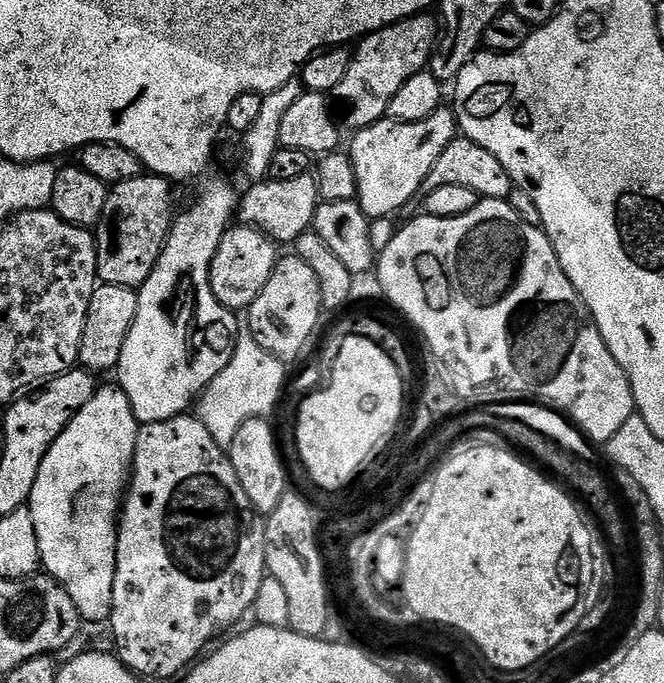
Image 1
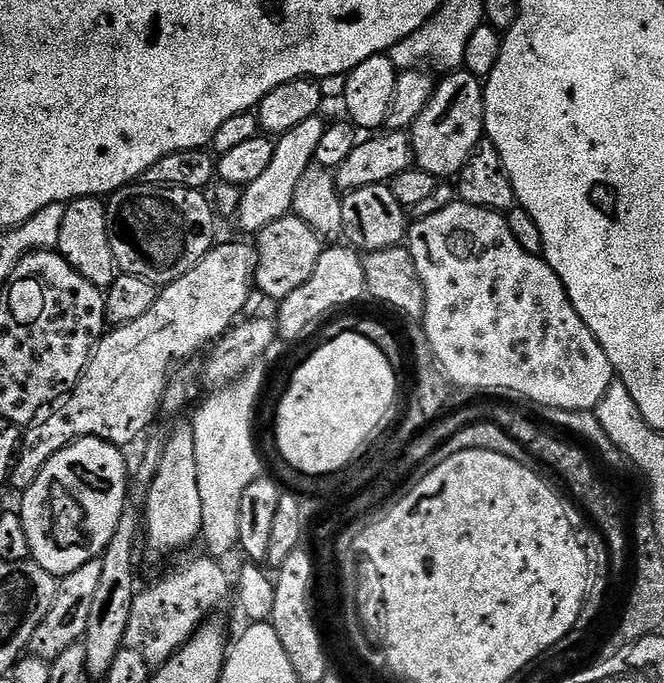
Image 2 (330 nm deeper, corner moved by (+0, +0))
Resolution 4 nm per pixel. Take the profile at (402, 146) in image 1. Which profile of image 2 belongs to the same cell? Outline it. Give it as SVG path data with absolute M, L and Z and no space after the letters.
M463 70L453 71L436 86L436 93L430 98L426 110L418 114L412 123L412 154L415 167L434 174L437 178L444 176L459 177L474 146L485 139L484 134L484 85L481 77L472 76Z

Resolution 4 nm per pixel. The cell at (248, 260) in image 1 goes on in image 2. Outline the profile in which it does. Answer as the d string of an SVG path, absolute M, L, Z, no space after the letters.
M286 215L278 218L278 222L270 222L258 233L254 240L256 253L256 271L254 273L254 288L257 293L269 296L273 302L279 302L291 294L314 274L314 266L318 266L318 258L324 252L325 241L302 218Z

